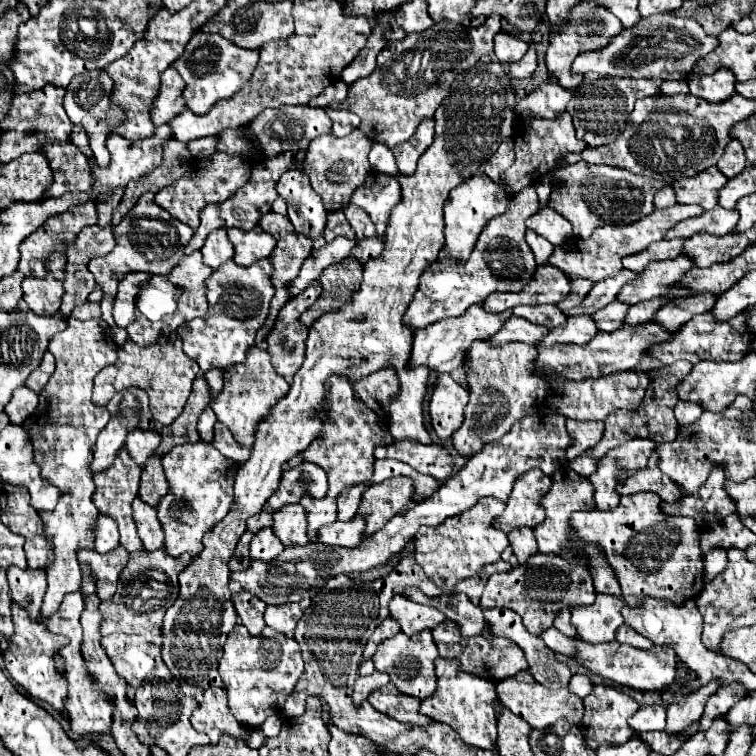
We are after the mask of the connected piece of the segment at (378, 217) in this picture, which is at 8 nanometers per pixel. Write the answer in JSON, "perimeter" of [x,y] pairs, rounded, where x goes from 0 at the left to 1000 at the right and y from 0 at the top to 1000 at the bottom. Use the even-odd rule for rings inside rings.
{"perimeter":[[[491,225],[488,228],[488,238],[483,238],[483,243],[478,249],[472,249],[472,254],[467,257],[467,270],[472,270],[475,275],[480,275],[491,294],[499,302],[501,315],[509,315],[509,302],[515,296],[515,286],[517,286],[517,275],[530,265],[530,246],[522,238],[522,233],[507,230],[501,225]]]}

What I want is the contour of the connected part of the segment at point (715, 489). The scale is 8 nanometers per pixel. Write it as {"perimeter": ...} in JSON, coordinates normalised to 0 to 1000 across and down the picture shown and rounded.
{"perimeter":[[[943,619],[938,635],[933,635],[933,640],[919,653],[903,656],[893,667],[874,667],[874,677],[893,683],[911,683],[927,698],[930,688],[933,693],[951,690],[972,677],[972,667],[970,661],[964,661],[962,651],[956,648],[956,638],[959,638],[956,619]]]}

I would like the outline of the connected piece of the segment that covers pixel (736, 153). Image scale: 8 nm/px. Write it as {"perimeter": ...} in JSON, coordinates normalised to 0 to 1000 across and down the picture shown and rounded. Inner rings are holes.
{"perimeter":[[[967,185],[964,193],[959,193],[959,201],[956,201],[954,212],[948,214],[948,222],[959,235],[970,235],[970,233],[983,228],[985,201],[983,201],[980,190],[975,190],[975,185]]]}

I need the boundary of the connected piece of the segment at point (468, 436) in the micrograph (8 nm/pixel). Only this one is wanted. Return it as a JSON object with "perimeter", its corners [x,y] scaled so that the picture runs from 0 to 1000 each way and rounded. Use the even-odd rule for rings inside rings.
{"perimeter":[[[628,450],[620,458],[615,476],[620,534],[615,540],[615,556],[610,566],[597,577],[599,593],[607,603],[628,603],[642,587],[649,587],[673,571],[681,556],[700,545],[708,548],[718,537],[724,508],[705,495],[705,476],[710,476],[710,460],[692,452],[673,452],[652,460],[642,450]]]}

